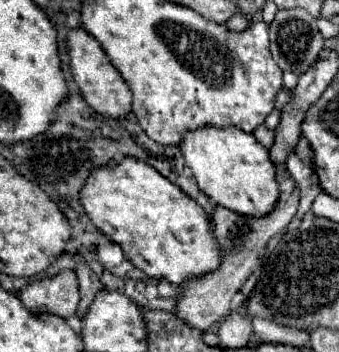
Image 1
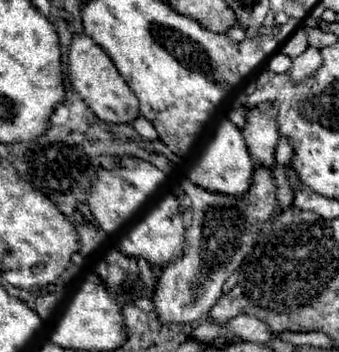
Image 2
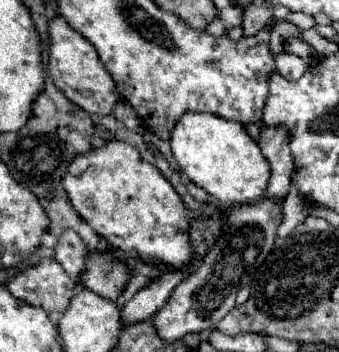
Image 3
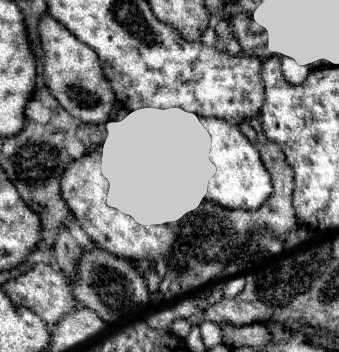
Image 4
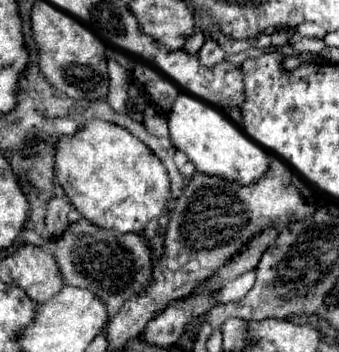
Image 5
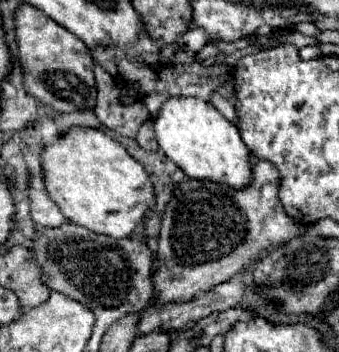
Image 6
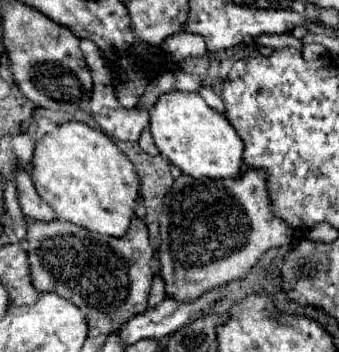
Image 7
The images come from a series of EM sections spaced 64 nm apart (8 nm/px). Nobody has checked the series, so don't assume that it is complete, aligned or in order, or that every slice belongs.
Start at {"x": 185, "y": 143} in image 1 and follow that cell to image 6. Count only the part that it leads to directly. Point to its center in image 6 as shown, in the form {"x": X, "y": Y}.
{"x": 206, "y": 145}

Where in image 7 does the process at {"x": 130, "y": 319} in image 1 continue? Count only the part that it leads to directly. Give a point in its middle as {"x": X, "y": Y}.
{"x": 35, "y": 341}

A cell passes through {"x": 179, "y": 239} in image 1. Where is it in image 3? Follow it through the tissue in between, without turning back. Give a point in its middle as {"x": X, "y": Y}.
{"x": 128, "y": 202}

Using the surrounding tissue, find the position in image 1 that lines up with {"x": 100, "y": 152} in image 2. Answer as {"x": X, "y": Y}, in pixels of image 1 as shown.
{"x": 89, "y": 144}

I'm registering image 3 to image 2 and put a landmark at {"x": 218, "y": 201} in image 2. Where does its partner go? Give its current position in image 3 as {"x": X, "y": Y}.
{"x": 238, "y": 216}

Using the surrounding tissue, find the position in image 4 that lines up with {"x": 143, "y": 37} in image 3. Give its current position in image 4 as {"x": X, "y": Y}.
{"x": 146, "y": 45}

